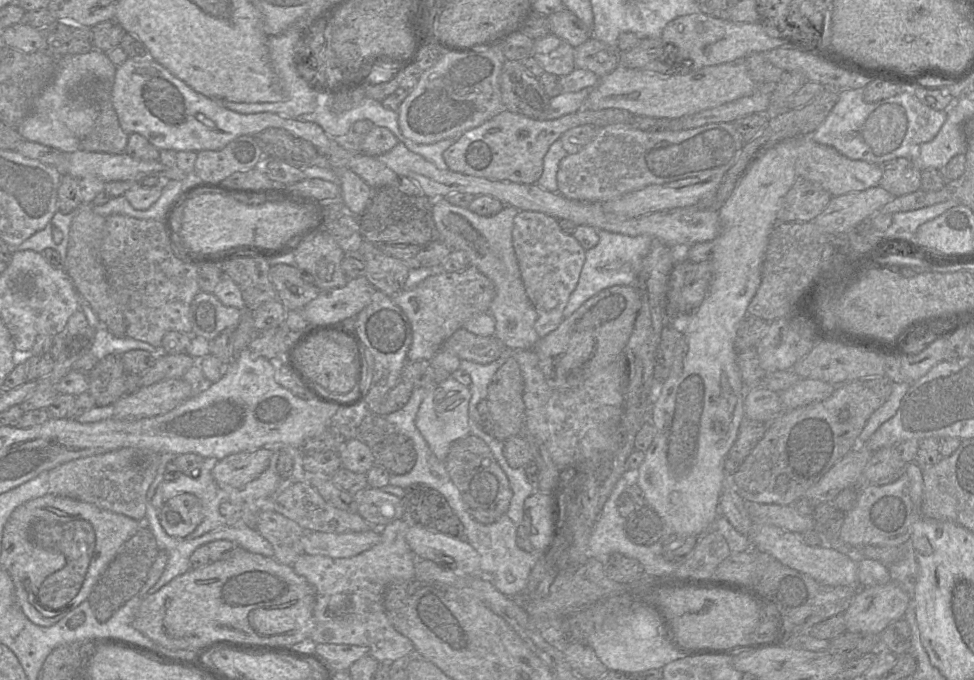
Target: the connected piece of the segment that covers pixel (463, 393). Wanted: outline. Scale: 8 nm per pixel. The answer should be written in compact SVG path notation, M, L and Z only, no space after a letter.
M451 376L427 388L426 396L417 412L415 424L433 454L441 461L446 459L450 447L457 440L470 435L468 414L470 397L469 388L458 383Z

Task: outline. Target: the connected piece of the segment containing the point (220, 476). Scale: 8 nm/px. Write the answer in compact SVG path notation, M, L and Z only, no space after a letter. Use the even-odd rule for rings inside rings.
M266 448L231 454L216 461L212 476L220 487L241 488L269 466L273 452Z

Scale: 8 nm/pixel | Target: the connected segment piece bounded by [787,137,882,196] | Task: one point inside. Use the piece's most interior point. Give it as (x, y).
(838, 175)

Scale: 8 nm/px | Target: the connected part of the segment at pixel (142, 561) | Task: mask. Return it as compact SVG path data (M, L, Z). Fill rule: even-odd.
M140 528L123 544L87 598L98 621L107 621L122 605L138 595L158 551L156 539L148 528Z

